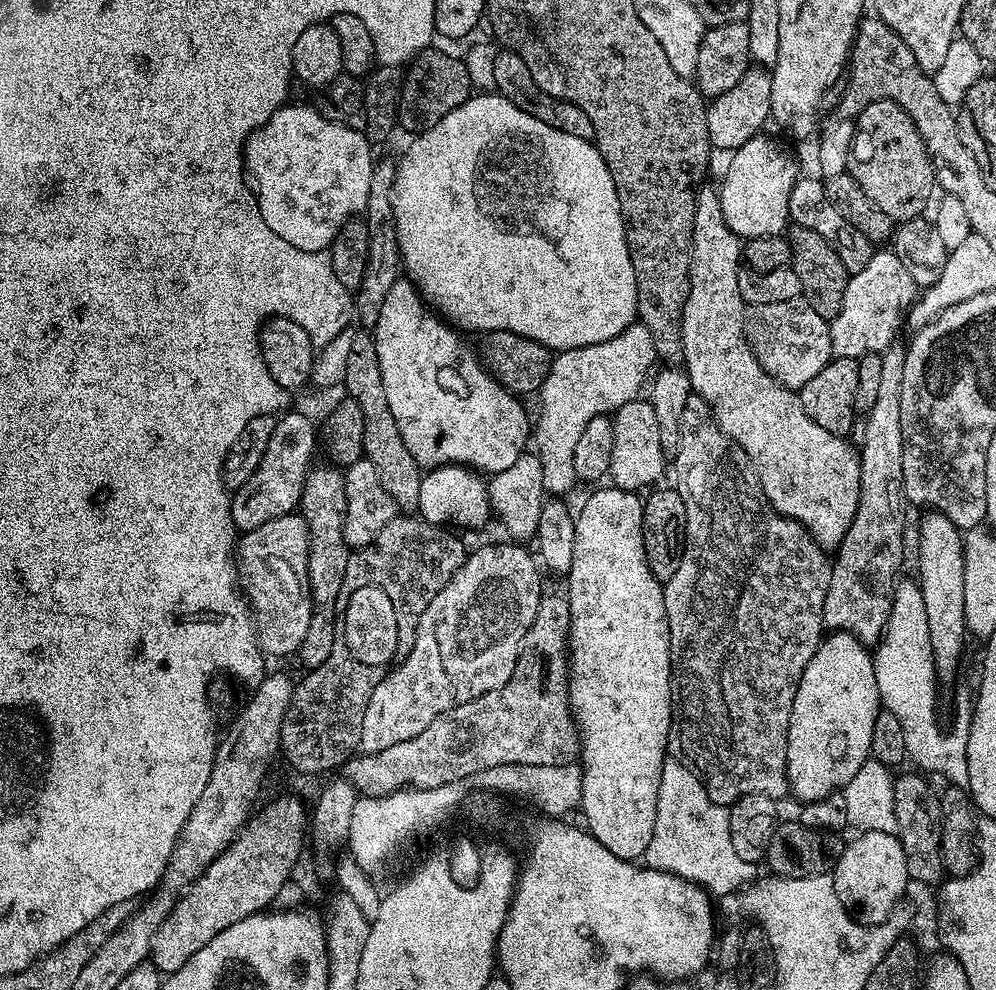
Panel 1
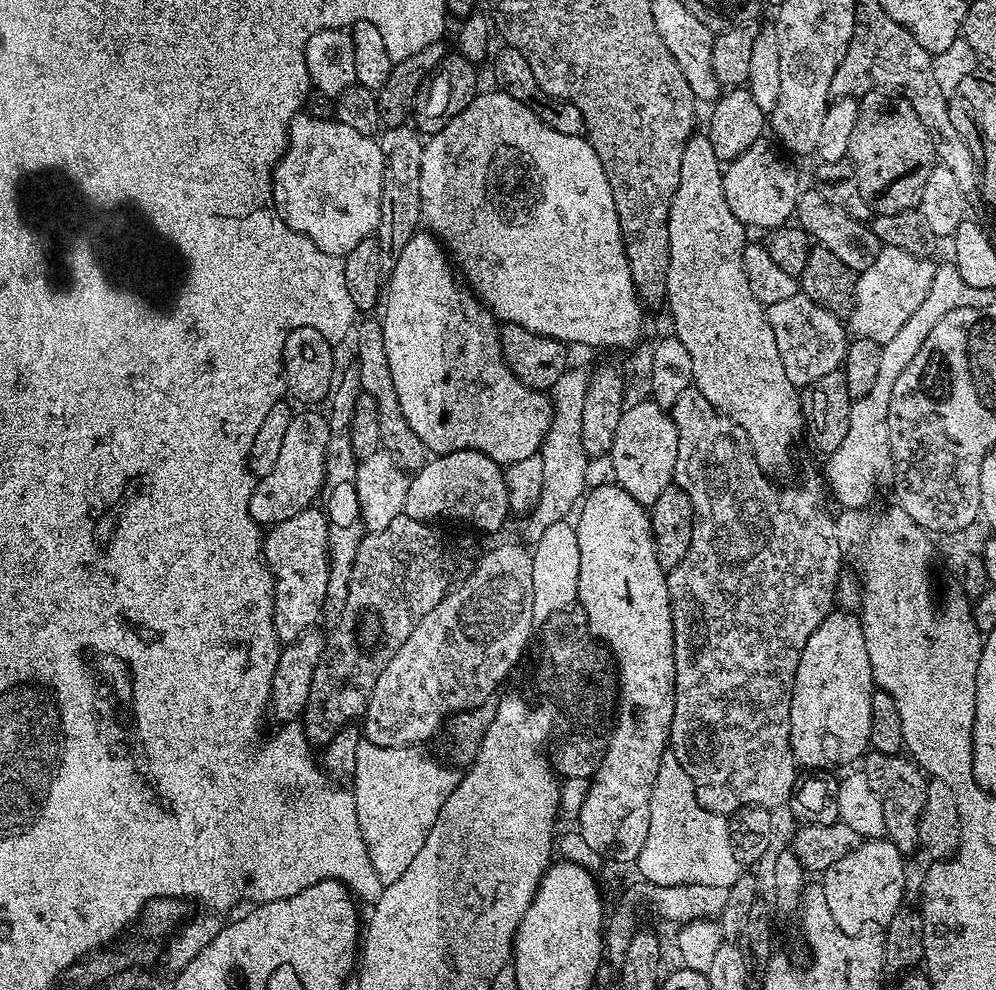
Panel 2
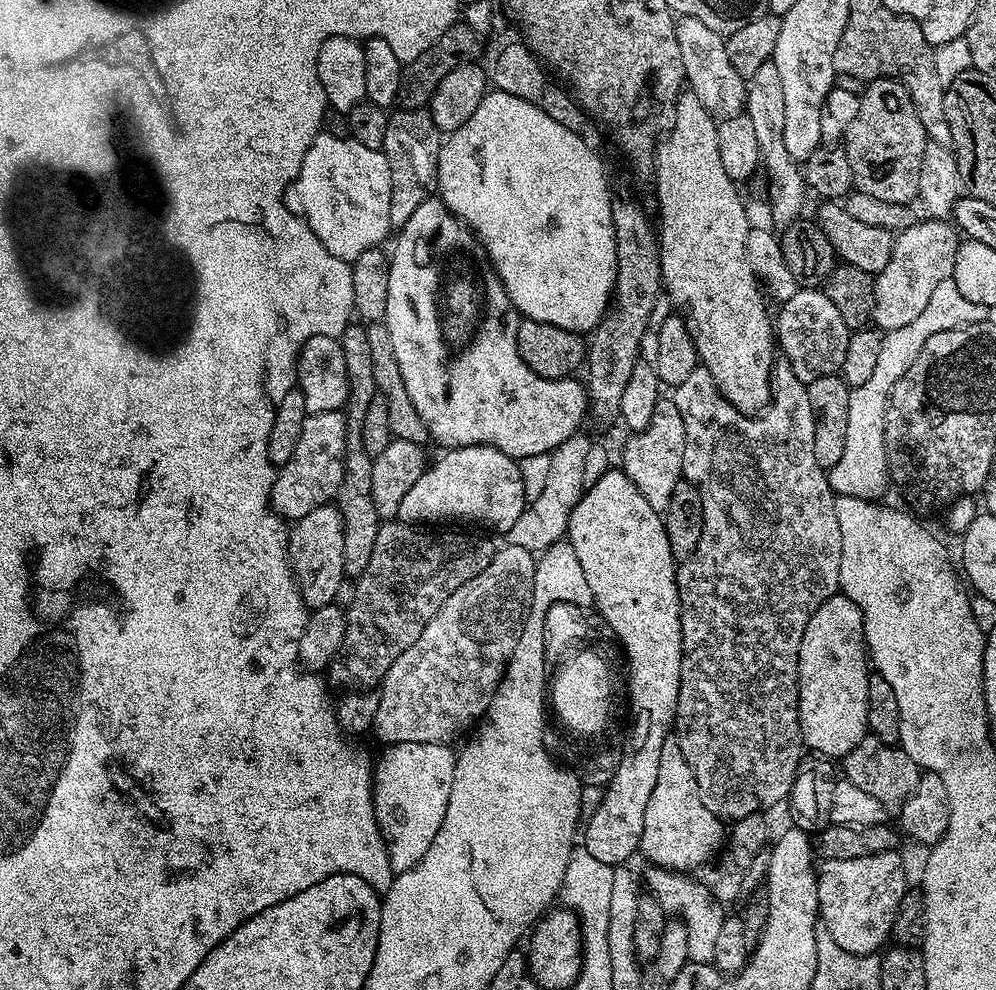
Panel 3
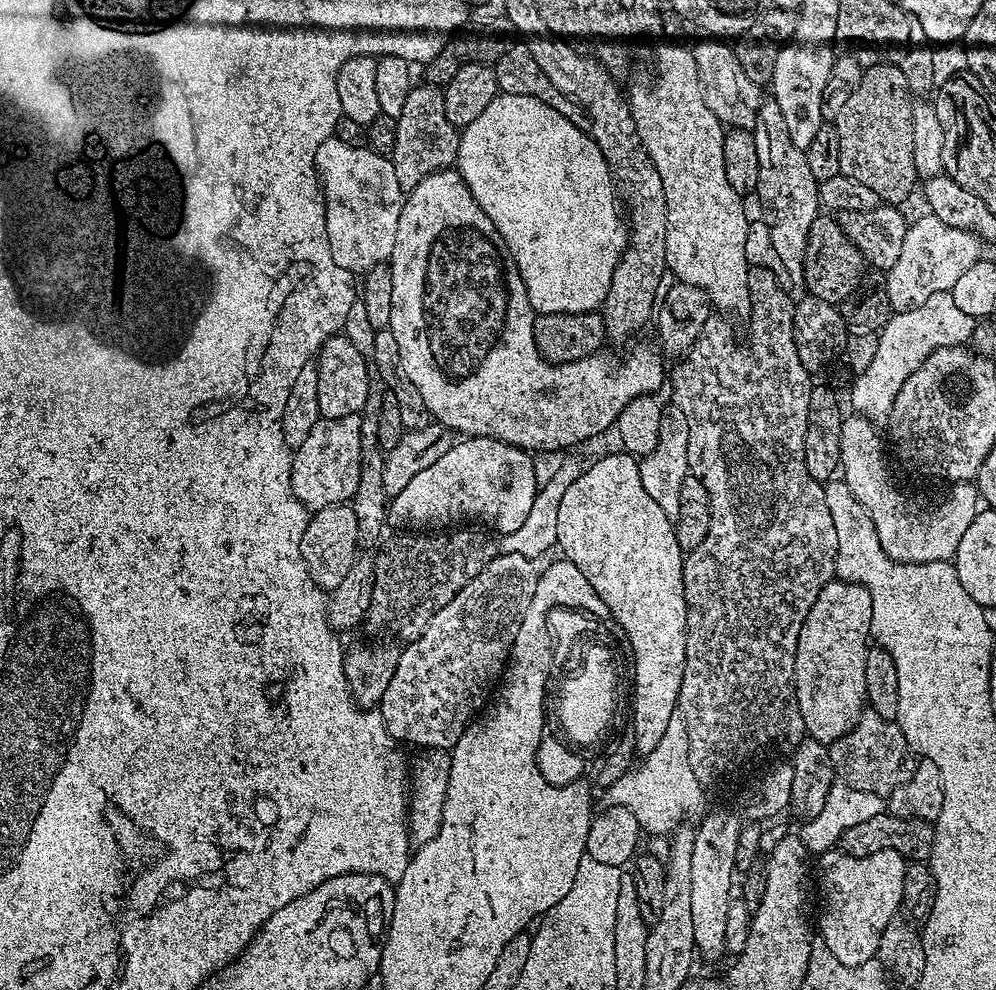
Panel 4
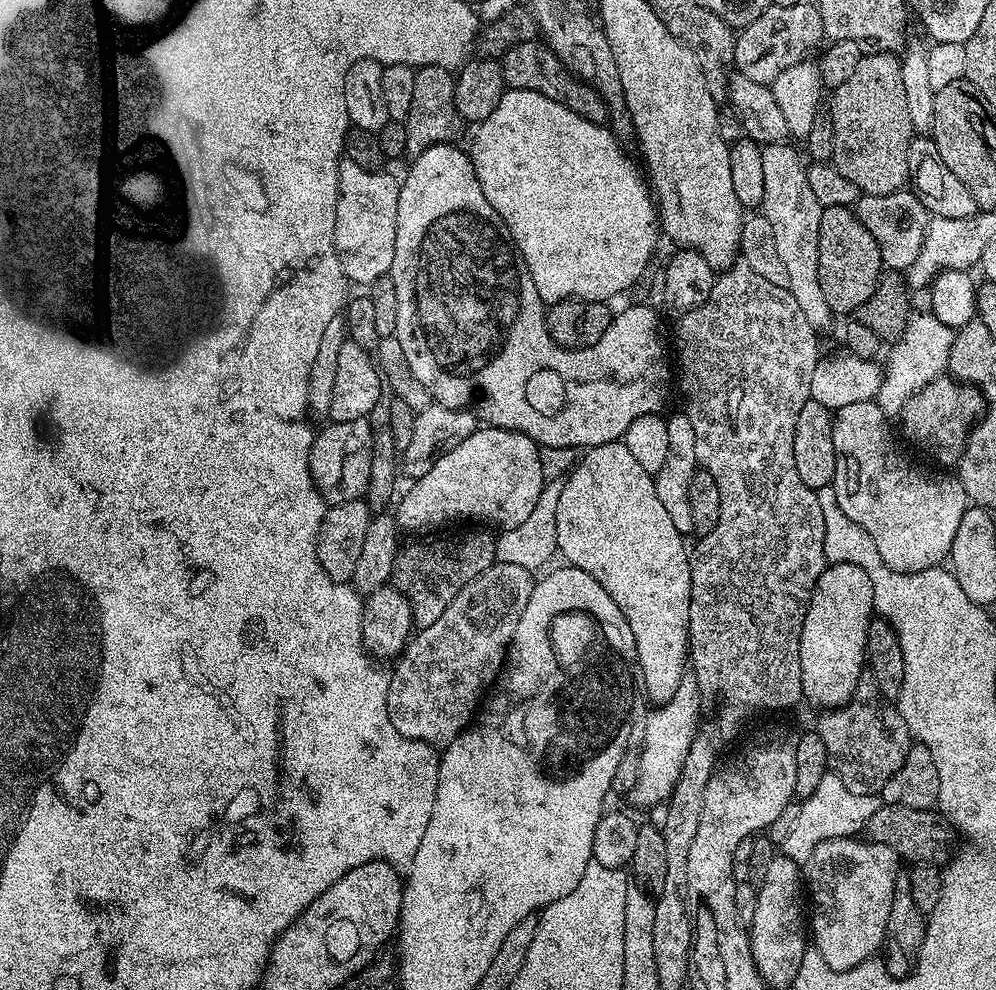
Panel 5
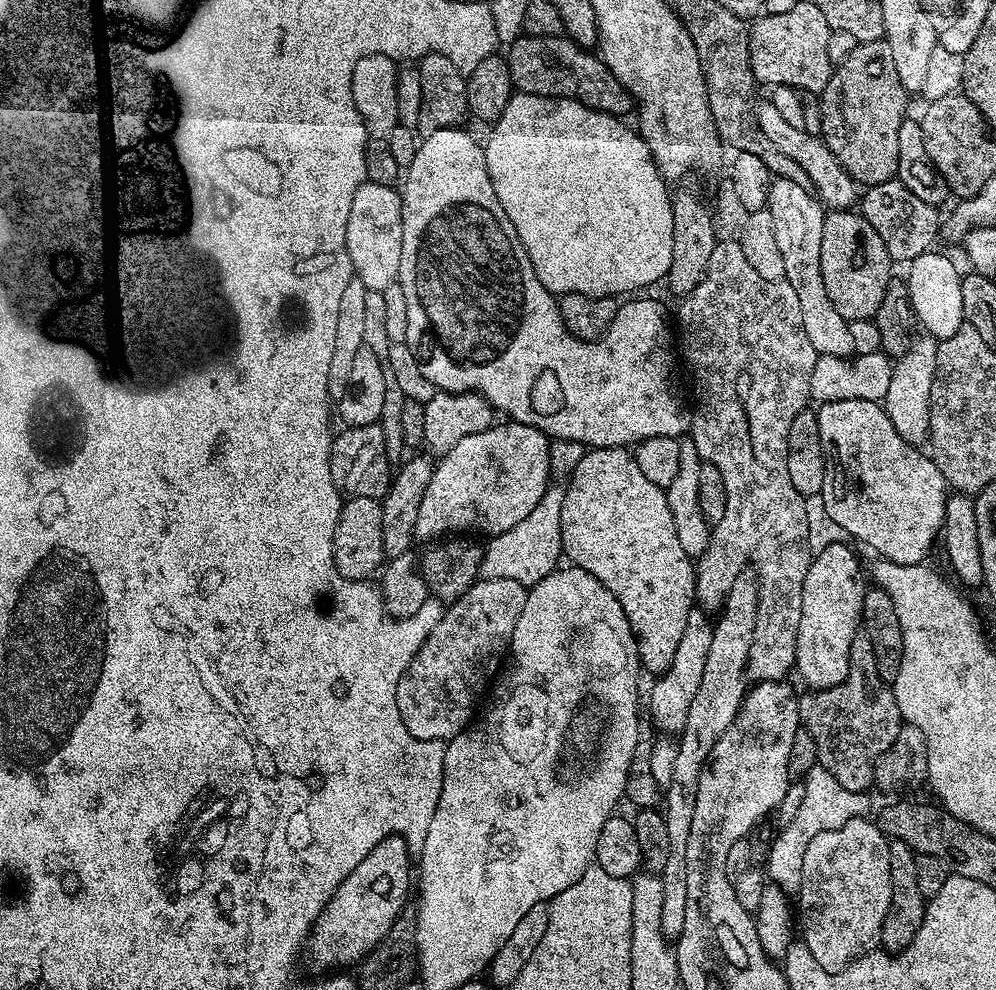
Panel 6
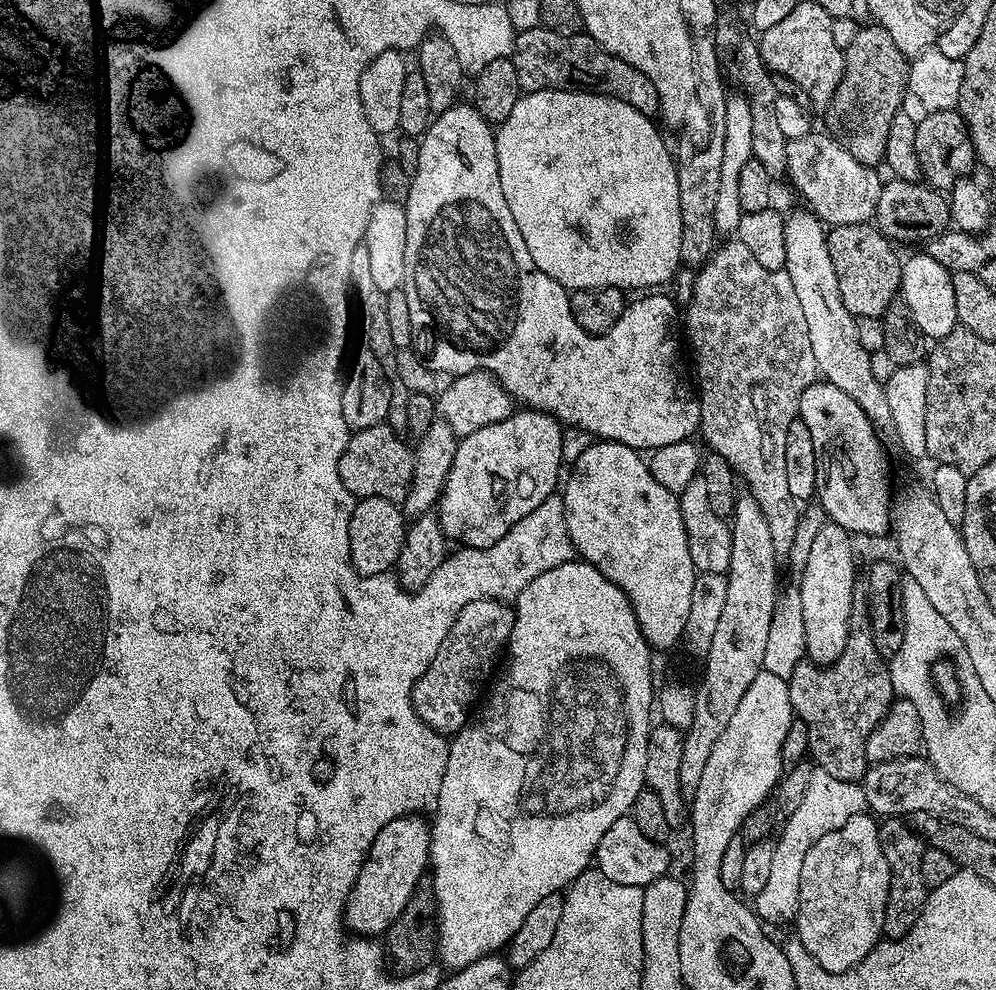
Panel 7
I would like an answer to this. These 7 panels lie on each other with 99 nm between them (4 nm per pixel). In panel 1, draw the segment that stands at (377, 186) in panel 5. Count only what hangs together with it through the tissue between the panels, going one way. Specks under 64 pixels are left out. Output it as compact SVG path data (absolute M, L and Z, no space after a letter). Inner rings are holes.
M285 103L249 136L244 143L244 170L266 226L298 250L323 252L330 248L344 224L359 217L368 207L373 145L363 131L324 118L316 106L307 108L292 103Z

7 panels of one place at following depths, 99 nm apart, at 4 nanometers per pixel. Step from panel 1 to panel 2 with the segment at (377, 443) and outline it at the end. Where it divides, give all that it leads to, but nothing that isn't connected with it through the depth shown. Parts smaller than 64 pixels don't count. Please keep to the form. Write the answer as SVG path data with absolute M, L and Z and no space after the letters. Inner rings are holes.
M376 318L362 320L354 328L354 336L356 332L354 367L356 373L360 375L360 387L364 394L374 398L378 408L378 425L383 451L389 452L405 472L415 474L424 469L428 463L429 450L422 442L422 438L418 438L414 430L410 430L410 422L406 422L406 417L402 414L402 406L398 403L398 392L394 390L394 378L390 378L390 362L386 362L386 338L382 334L380 320Z

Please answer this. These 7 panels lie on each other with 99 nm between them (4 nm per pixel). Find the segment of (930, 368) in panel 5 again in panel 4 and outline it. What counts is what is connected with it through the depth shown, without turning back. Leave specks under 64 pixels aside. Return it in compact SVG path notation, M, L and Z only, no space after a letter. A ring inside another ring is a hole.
M951 292L930 294L922 306L914 306L914 310L893 312L884 328L879 329L878 351L874 354L870 366L862 370L852 384L853 413L866 417L871 424L887 425L888 415L894 406L894 398L898 398L898 390L902 390L902 382L934 354L934 350L953 348L955 344L967 345L971 341L978 320L966 314L954 302Z

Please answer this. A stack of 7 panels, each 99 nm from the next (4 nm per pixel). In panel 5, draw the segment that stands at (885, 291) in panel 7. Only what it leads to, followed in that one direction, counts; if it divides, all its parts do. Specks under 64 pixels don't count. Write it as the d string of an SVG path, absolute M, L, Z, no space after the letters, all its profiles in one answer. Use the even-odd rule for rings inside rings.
M842 205L822 207L822 222L818 222L818 283L822 286L822 298L826 298L826 306L830 306L834 314L854 314L862 306L862 302L866 302L866 298L874 294L874 290L880 285L881 275L878 244L874 242L874 238L870 238L870 232L862 226L855 211Z

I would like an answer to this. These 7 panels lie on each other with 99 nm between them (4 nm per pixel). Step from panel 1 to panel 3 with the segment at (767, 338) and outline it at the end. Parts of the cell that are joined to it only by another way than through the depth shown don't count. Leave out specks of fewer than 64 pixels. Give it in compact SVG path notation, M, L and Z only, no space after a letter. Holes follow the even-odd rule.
M816 286L797 287L794 298L779 305L780 313L774 316L774 334L778 346L784 350L783 359L798 374L802 383L808 385L814 378L839 373L842 358L846 358L846 346L850 329L842 322L842 314L823 290Z

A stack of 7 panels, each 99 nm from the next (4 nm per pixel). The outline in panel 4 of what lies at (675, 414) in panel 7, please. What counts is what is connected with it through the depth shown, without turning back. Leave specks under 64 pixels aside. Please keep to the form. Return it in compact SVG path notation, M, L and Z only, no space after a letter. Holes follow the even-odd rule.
M451 167L439 169L430 173L418 186L414 186L405 195L402 214L398 218L398 238L394 238L394 250L390 265L393 272L393 289L391 291L390 322L388 327L392 329L394 339L398 342L398 354L400 365L410 378L410 382L422 394L426 401L426 410L430 410L433 421L445 424L451 428L453 433L461 437L485 436L494 438L498 442L506 442L510 446L518 446L529 454L538 452L559 452L561 450L572 450L575 444L588 440L591 436L600 436L604 431L615 425L618 414L626 410L630 402L639 396L651 396L659 393L659 388L666 384L666 368L664 372L665 357L655 347L632 348L625 356L615 356L609 350L595 352L590 358L582 358L578 362L566 362L565 364L552 364L540 353L534 342L534 322L537 313L532 311L530 298L526 290L526 284L522 282L522 274L518 266L512 261L508 248L504 245L502 234L486 218L486 214L474 202L474 194L466 186L466 182L460 173Z

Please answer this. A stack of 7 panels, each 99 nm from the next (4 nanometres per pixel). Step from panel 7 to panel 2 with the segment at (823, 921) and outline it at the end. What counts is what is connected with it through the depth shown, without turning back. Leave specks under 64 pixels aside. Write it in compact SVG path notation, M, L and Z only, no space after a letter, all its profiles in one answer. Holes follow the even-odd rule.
M864 840L850 854L846 854L846 858L834 862L834 866L822 873L822 894L826 898L826 906L830 906L829 913L834 917L834 922L838 922L838 930L851 936L863 936L887 928L890 918L894 918L896 911L905 903L904 860L905 853L900 852L892 840Z

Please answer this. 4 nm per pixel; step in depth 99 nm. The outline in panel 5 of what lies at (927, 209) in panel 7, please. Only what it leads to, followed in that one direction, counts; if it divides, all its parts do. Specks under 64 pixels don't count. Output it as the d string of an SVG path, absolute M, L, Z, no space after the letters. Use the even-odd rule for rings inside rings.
M915 191L861 195L854 205L854 211L862 226L870 232L870 238L874 238L874 242L878 244L881 265L893 272L907 273L914 258L918 256L918 250L922 248L930 219L930 214L922 206Z

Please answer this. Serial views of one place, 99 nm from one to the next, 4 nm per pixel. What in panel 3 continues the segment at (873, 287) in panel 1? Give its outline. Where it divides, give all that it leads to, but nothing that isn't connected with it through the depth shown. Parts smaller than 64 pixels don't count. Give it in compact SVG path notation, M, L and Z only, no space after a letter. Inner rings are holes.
M931 218L921 219L895 237L894 250L890 254L890 262L886 262L886 270L874 276L876 289L871 323L881 333L907 326L918 318L918 314L922 314L938 282L946 282L953 275L961 241L957 229L947 219Z

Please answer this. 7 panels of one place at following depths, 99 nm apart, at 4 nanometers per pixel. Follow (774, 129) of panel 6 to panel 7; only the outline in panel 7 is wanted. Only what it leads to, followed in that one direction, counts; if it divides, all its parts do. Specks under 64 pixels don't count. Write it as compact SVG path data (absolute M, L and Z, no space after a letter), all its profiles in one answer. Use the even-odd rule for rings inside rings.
M813 130L800 140L787 141L787 179L800 191L807 207L828 226L854 226L869 223L876 215L882 179L875 167L858 162L830 134ZM824 135L824 136L823 136Z

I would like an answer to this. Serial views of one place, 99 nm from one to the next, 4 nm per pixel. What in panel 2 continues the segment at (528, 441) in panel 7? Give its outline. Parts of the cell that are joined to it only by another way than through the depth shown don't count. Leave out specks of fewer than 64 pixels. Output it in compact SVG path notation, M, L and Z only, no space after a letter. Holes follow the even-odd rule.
M446 452L429 459L424 469L415 473L408 481L404 515L425 522L453 520L456 524L469 524L480 532L496 532L510 517L508 506L508 483L504 468L494 463L481 452Z

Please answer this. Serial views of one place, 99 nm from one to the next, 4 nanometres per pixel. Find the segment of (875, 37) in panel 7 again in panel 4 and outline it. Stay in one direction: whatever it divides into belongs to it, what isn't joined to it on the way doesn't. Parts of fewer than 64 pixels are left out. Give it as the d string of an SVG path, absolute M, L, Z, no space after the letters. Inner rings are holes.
M873 64L876 64L873 68L859 73L852 85L852 93L846 102L842 102L842 110L834 114L840 147L840 171L858 178L878 194L880 201L900 206L918 188L911 133L914 89L897 64Z

